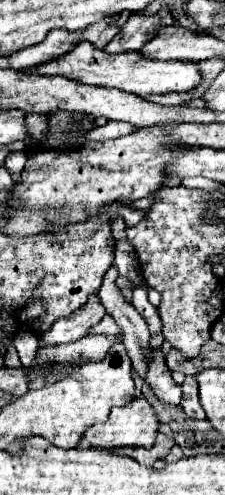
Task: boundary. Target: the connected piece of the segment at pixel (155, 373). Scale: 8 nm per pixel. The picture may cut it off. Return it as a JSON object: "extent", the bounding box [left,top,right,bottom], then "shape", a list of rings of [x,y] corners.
{"extent":[146,349,182,405],"shape":[[[150,349],[148,351],[148,373],[146,373],[148,385],[154,389],[160,401],[170,403],[170,405],[180,405],[182,399],[182,389],[180,385],[172,379],[170,369],[166,367],[166,357],[160,349]]]}

